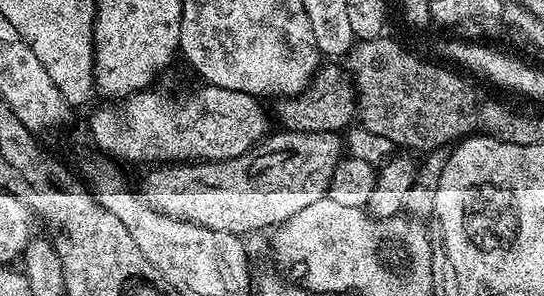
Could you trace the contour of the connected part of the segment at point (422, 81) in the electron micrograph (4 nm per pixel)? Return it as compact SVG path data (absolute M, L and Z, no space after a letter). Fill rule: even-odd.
M393 37L363 39L355 42L345 56L344 67L354 84L360 126L368 133L376 133L376 137L388 137L395 148L410 153L430 151L434 143L441 143L460 130L473 132L480 95L474 92L471 80L465 74L456 79L439 71L432 61L421 63L410 58L403 54L398 42Z

